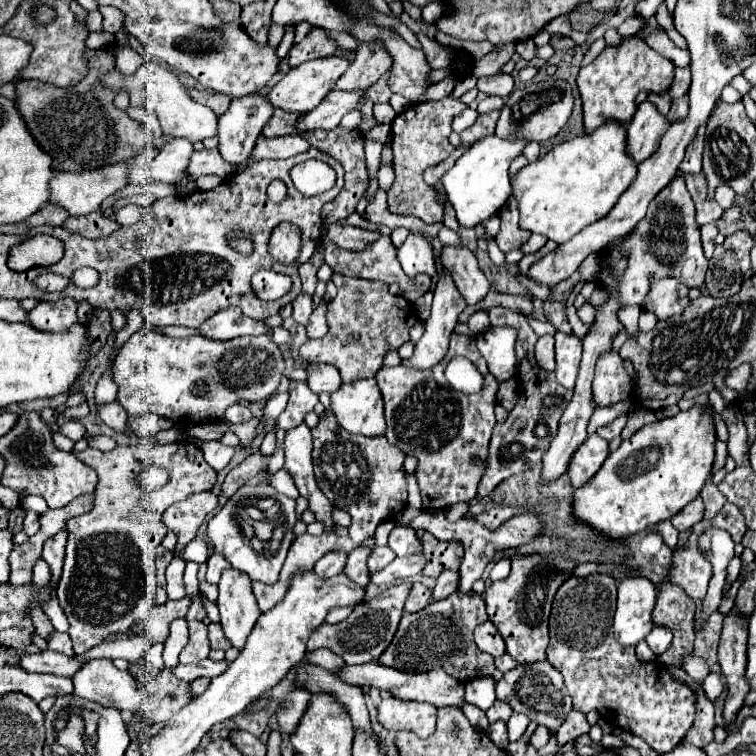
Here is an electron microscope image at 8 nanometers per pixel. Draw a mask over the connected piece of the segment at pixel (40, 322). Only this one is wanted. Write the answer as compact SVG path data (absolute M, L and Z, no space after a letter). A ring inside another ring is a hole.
M61 300L61 302L39 302L29 314L29 324L35 330L41 332L67 332L73 324L79 324L77 318L77 304L73 300Z

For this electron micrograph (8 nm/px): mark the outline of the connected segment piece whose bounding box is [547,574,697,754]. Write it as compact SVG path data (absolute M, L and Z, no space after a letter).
M589 574L585 578L569 578L561 584L555 594L551 616L549 616L549 636L551 642L547 646L547 660L549 664L563 674L565 686L573 698L573 710L591 712L597 710L603 720L609 722L613 728L627 730L639 738L643 738L657 754L665 754L673 750L691 728L695 720L695 692L675 680L667 666L659 660L641 662L635 656L635 648L621 646L613 636L613 614L615 614L615 600L617 600L617 580L607 574Z

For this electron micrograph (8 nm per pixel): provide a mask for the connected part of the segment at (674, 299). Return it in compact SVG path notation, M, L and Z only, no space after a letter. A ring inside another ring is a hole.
M669 276L661 280L653 278L641 308L655 312L659 320L665 320L669 316L681 314L689 306L687 292L689 288L683 282L679 282L677 278L669 278Z

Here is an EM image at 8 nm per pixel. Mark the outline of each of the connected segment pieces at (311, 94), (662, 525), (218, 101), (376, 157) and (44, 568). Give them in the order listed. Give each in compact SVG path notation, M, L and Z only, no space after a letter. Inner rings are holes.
M329 56L325 60L311 60L297 68L291 68L267 94L269 104L273 108L281 108L293 114L305 114L311 112L331 90L333 84L339 80L339 76L349 68L349 60L343 56Z
M663 520L656 525L657 531L661 534L663 541L671 549L674 549L678 543L679 532L671 524L670 520Z
M189 90L191 92L191 96L195 98L195 100L199 100L199 102L203 102L203 104L207 104L207 106L211 106L213 110L215 110L215 114L223 114L227 108L229 108L229 98L227 96L223 96L223 94L219 94L219 96L209 96L209 94L203 94L203 92L197 92L197 90Z
M365 138L365 156L367 156L367 168L369 168L369 176L375 178L379 172L379 160L381 160L381 144L377 140L369 140Z
M37 560L33 566L33 582L39 586L45 586L51 580L51 572L45 560Z

